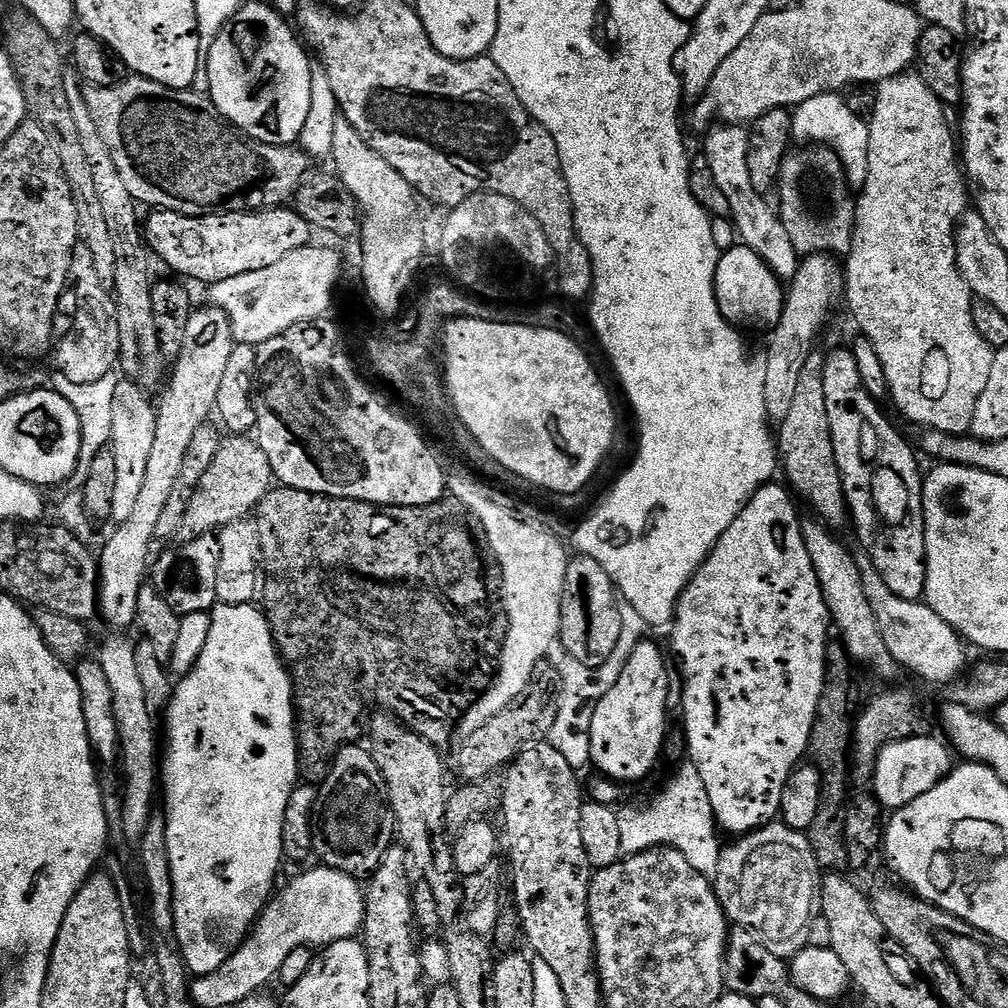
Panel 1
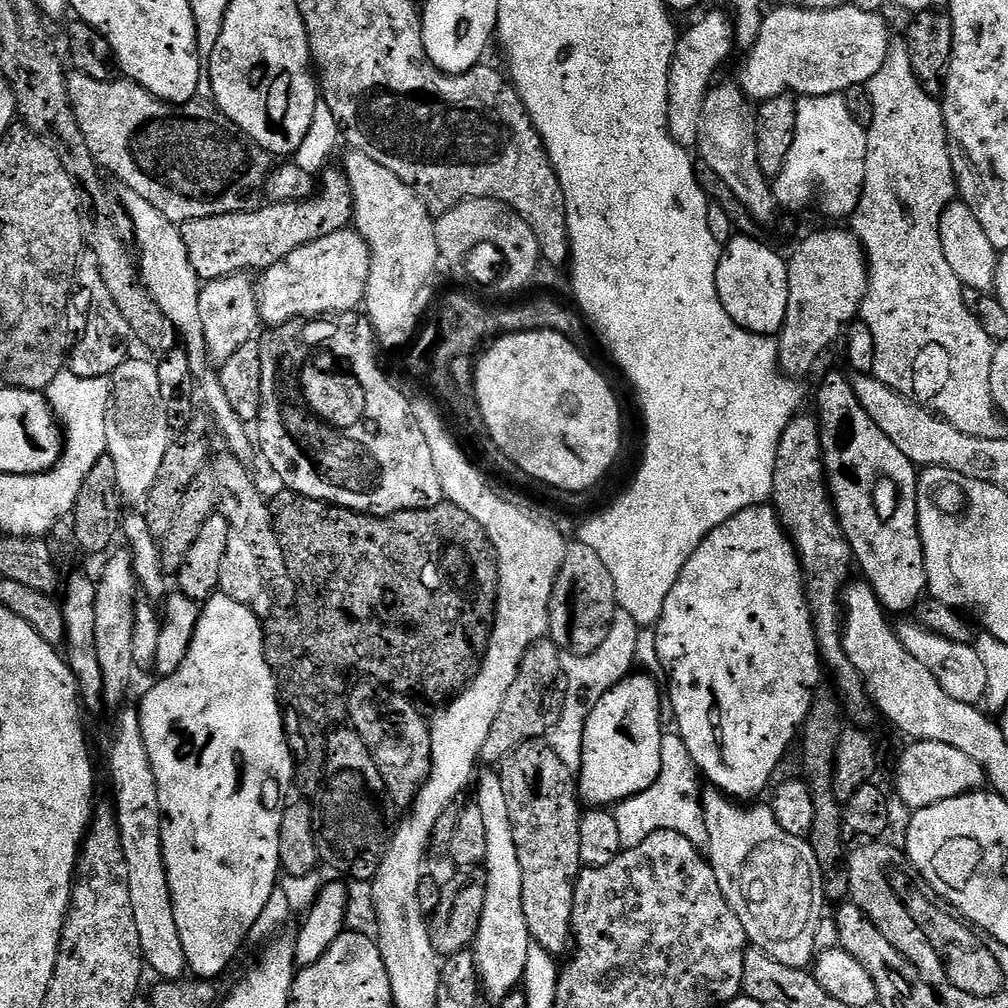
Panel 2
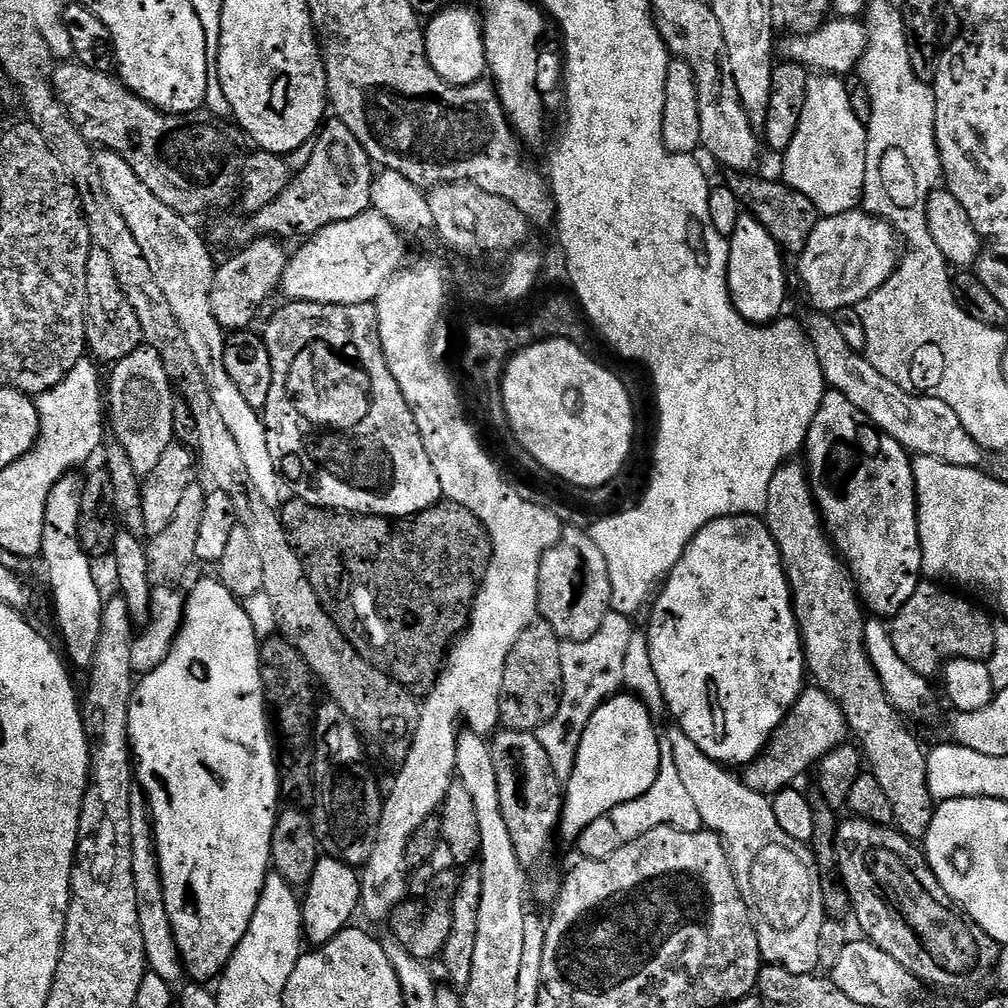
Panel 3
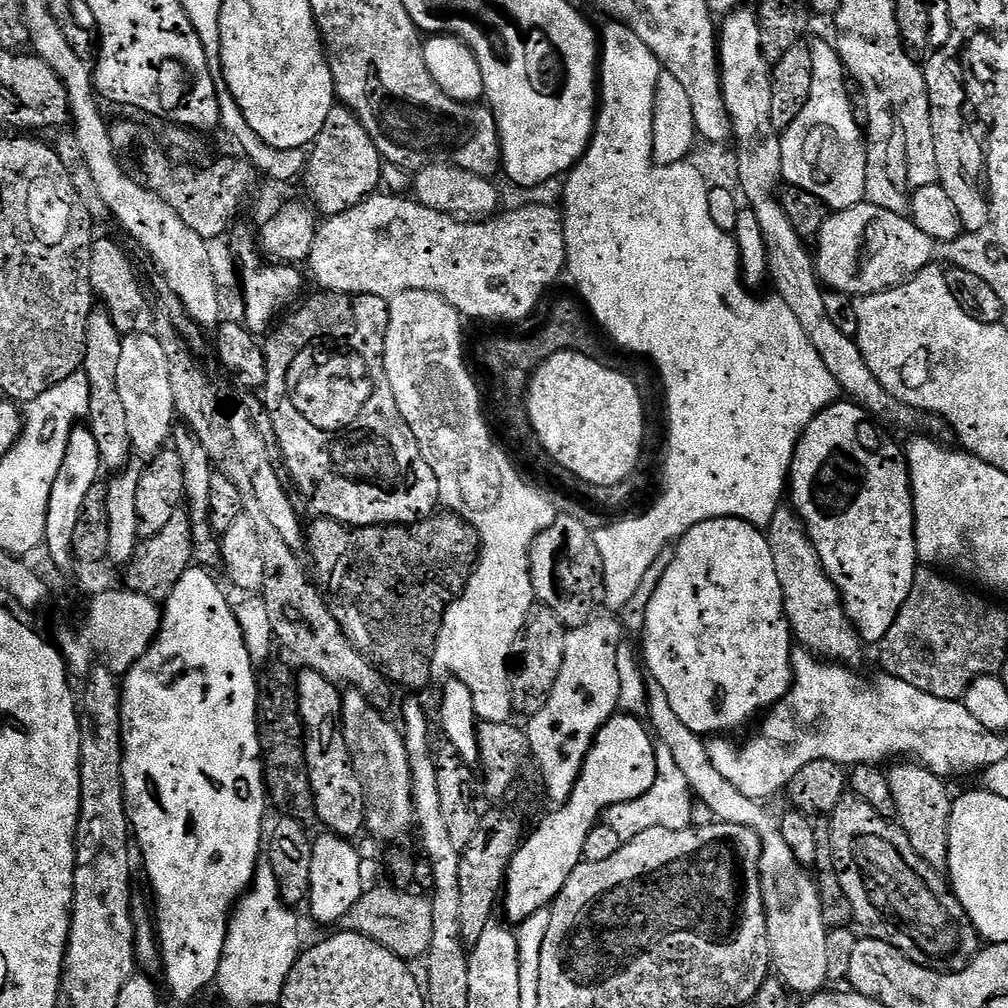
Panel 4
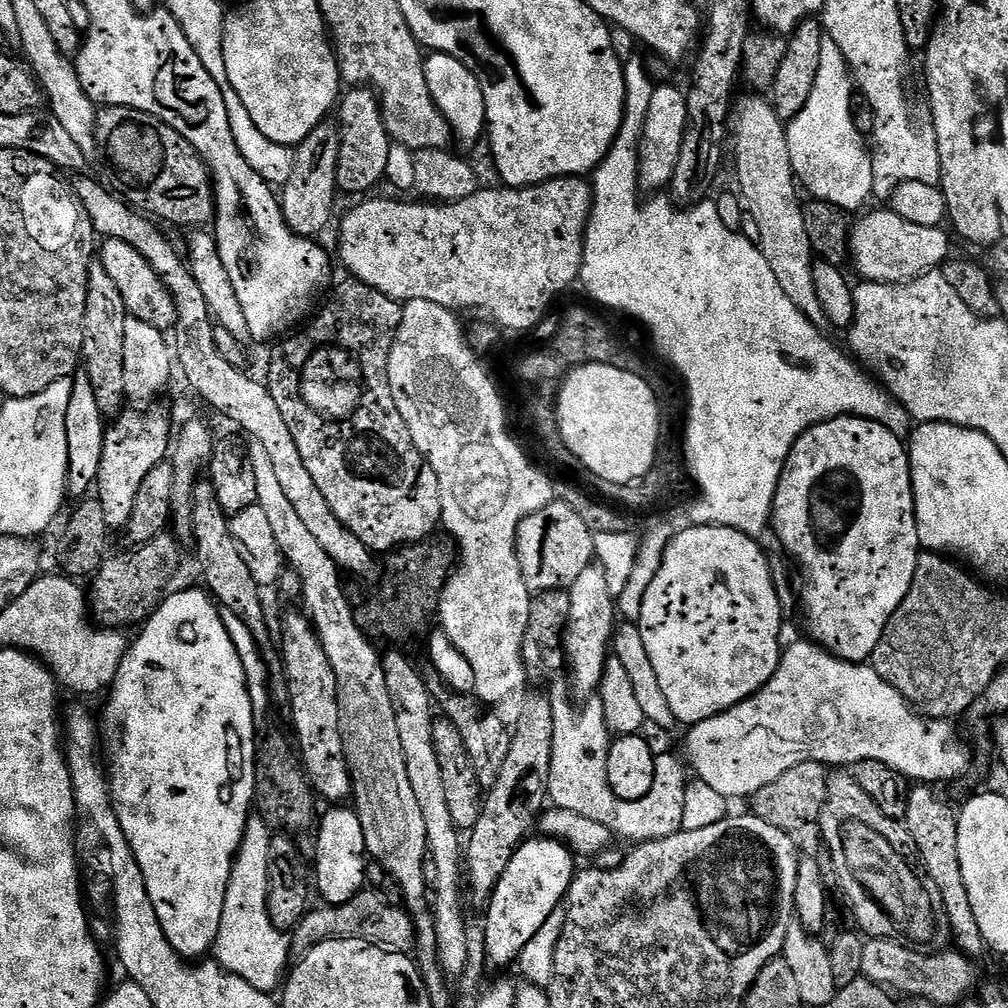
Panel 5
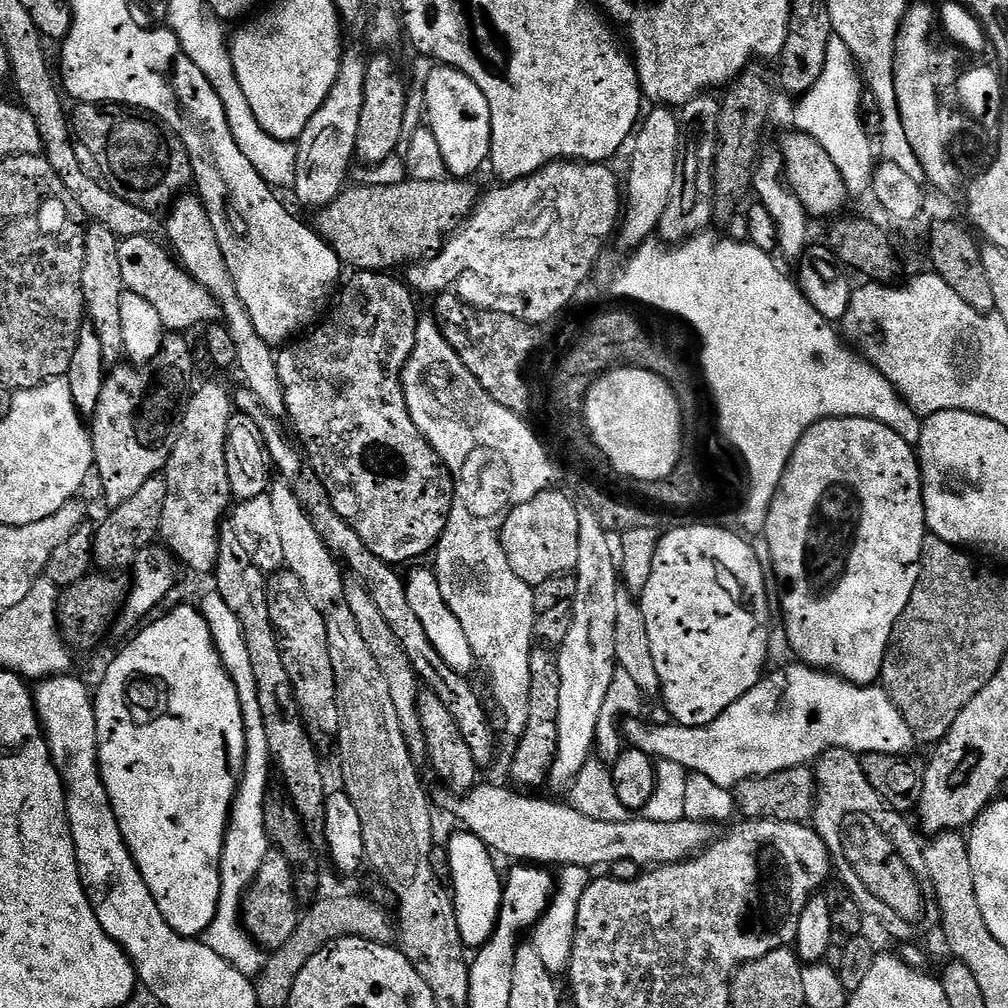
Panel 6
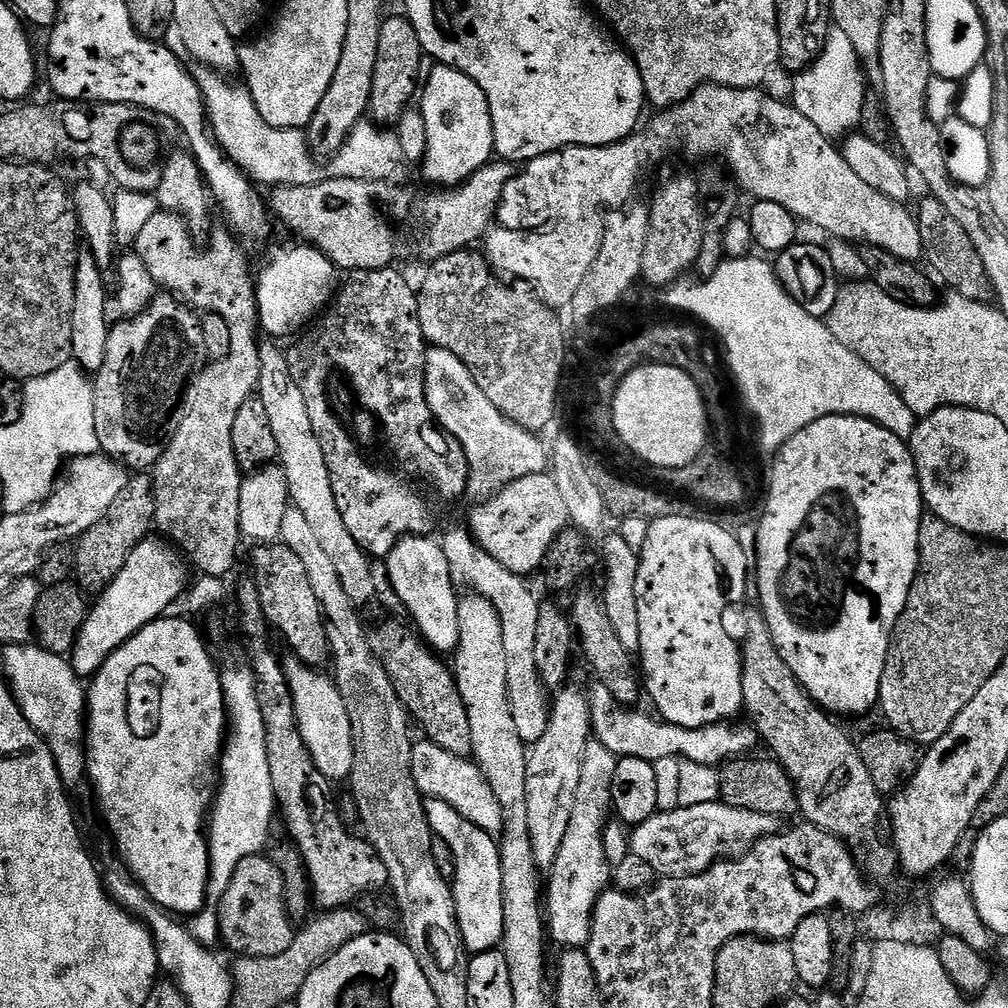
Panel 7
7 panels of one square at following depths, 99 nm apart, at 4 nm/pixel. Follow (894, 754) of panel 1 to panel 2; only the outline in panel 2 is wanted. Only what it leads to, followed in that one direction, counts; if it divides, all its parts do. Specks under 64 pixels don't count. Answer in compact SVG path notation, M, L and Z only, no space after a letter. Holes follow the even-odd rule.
M925 740L915 741L907 746L909 748L901 754L900 765L896 768L896 792L908 810L934 806L938 802L965 796L967 792L975 792L985 787L984 768L978 766L978 762L974 762L974 758L962 754L962 750L954 750L954 746L946 746L946 742L926 742Z

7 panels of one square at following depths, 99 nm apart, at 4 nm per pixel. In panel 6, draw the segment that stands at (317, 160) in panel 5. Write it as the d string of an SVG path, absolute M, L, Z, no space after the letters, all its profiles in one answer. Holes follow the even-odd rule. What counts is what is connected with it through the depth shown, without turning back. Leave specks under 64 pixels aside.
M358 49L343 53L338 66L338 78L326 94L326 102L318 106L314 118L306 122L296 145L296 169L291 191L296 192L296 200L311 210L325 208L334 198L340 196L350 180L350 173L356 160L358 142L358 121L362 118L362 98L366 86L366 66L368 60Z

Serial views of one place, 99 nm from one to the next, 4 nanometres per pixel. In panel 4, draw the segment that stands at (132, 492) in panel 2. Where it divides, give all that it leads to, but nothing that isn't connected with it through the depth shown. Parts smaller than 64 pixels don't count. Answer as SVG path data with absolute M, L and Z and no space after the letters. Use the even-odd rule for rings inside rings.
M139 332L133 336L124 336L122 342L122 359L118 362L118 395L122 398L122 403L126 409L126 419L128 429L130 429L130 442L132 443L132 451L138 457L151 458L161 451L169 443L170 437L174 431L174 423L177 419L176 407L174 406L174 390L170 390L170 362L166 362L166 354L162 351L162 342L158 342L158 338L152 332Z

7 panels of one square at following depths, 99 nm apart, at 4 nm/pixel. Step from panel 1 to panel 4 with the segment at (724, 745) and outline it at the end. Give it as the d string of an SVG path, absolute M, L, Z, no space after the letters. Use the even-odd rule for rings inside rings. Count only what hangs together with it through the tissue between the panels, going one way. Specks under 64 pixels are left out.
M727 516L694 525L674 549L674 560L646 610L642 660L647 675L666 690L674 714L694 734L702 738L732 734L728 732L767 713L792 685L794 637L784 616L782 586L774 570L768 537L753 524Z

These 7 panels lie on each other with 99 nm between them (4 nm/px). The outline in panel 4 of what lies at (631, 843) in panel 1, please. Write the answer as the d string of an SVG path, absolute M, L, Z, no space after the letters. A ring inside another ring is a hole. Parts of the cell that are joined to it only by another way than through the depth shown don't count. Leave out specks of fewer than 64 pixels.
M661 747L656 761L656 781L646 794L625 804L616 804L604 813L602 820L610 826L610 830L618 833L624 841L642 834L642 830L665 828L666 830L682 830L691 825L691 810L694 805L692 787L686 782L686 774L678 770L678 762L674 762L674 754Z

